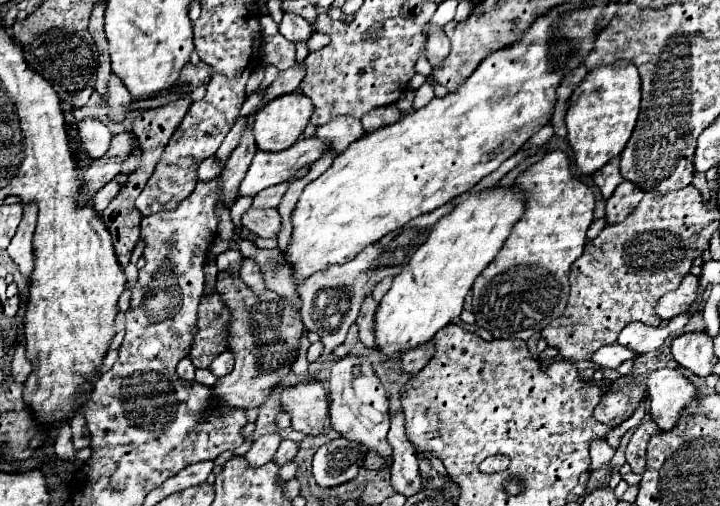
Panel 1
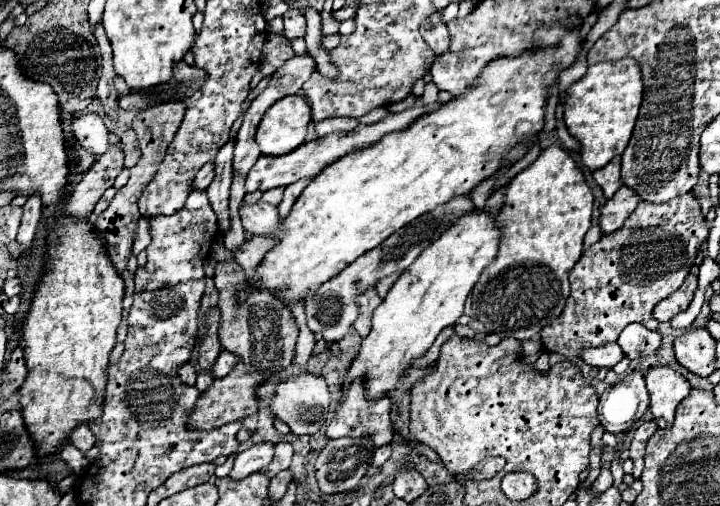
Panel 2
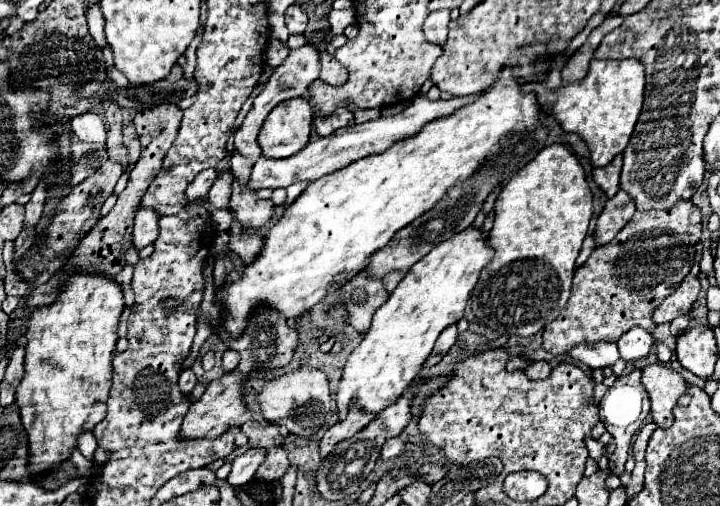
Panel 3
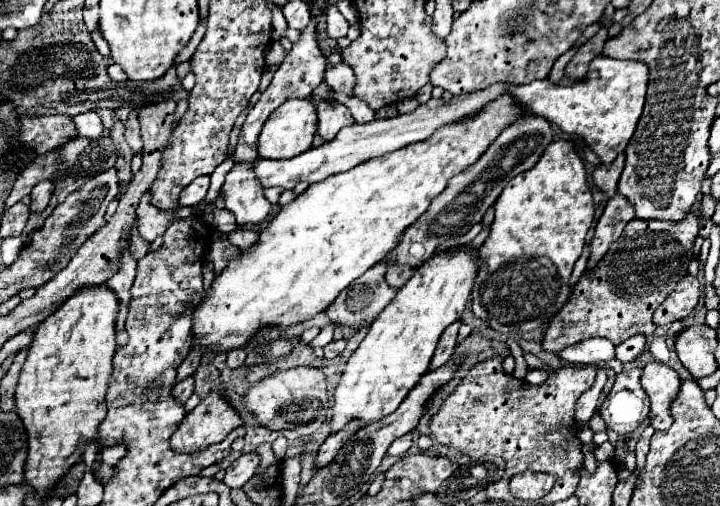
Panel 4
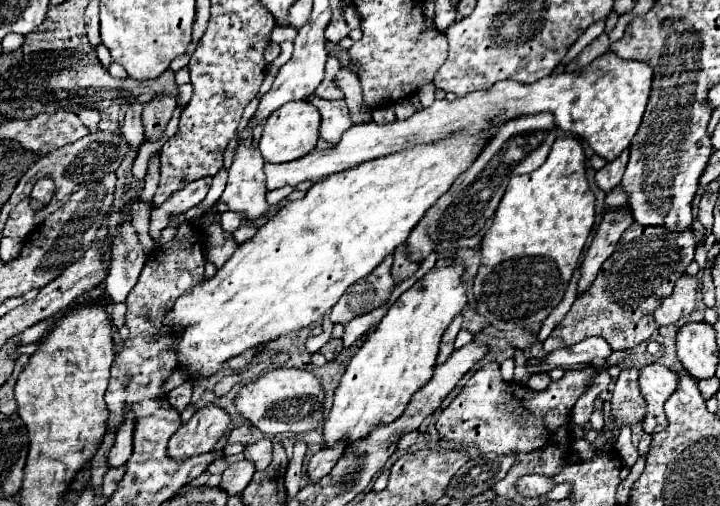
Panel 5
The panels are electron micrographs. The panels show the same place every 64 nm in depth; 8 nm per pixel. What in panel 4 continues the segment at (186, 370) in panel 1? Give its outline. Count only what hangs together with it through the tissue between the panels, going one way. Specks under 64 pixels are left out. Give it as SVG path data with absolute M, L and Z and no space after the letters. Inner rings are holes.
M192 376L180 380L180 382L174 386L174 390L172 390L174 398L176 398L178 402L182 402L182 404L188 400L188 396L190 396L192 392L194 392L194 378L192 378Z

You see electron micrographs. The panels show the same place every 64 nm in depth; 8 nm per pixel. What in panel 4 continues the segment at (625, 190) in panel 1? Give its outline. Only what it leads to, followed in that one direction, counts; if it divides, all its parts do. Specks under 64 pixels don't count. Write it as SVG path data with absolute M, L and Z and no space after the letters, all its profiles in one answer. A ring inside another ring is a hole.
M616 194L608 200L604 214L600 216L598 224L596 224L596 232L594 238L590 242L590 260L588 260L588 268L592 268L610 248L610 244L622 234L624 226L634 218L632 212L632 204L628 204L628 200L624 200L624 196Z

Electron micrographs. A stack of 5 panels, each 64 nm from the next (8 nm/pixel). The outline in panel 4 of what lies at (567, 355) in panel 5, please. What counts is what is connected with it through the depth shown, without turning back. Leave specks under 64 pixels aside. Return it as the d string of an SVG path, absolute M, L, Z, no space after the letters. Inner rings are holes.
M588 338L588 340L582 340L580 344L564 348L558 356L570 364L598 366L600 362L614 360L614 354L616 354L616 346L612 342L604 338Z

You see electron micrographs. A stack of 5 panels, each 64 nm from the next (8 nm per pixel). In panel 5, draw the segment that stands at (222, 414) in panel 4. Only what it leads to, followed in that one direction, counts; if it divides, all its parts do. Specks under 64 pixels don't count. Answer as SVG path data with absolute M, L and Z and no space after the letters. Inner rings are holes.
M206 404L198 408L194 416L178 428L178 432L168 442L168 456L174 460L184 460L210 452L216 442L230 430L232 418L220 406Z

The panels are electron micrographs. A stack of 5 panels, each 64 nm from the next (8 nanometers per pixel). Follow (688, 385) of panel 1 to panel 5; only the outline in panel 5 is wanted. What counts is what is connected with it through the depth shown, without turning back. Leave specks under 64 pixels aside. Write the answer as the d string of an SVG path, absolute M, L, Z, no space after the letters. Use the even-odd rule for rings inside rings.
M654 362L640 370L640 392L648 404L648 412L644 416L644 430L654 434L668 426L668 418L664 414L664 402L674 394L678 386L678 376L664 364Z

